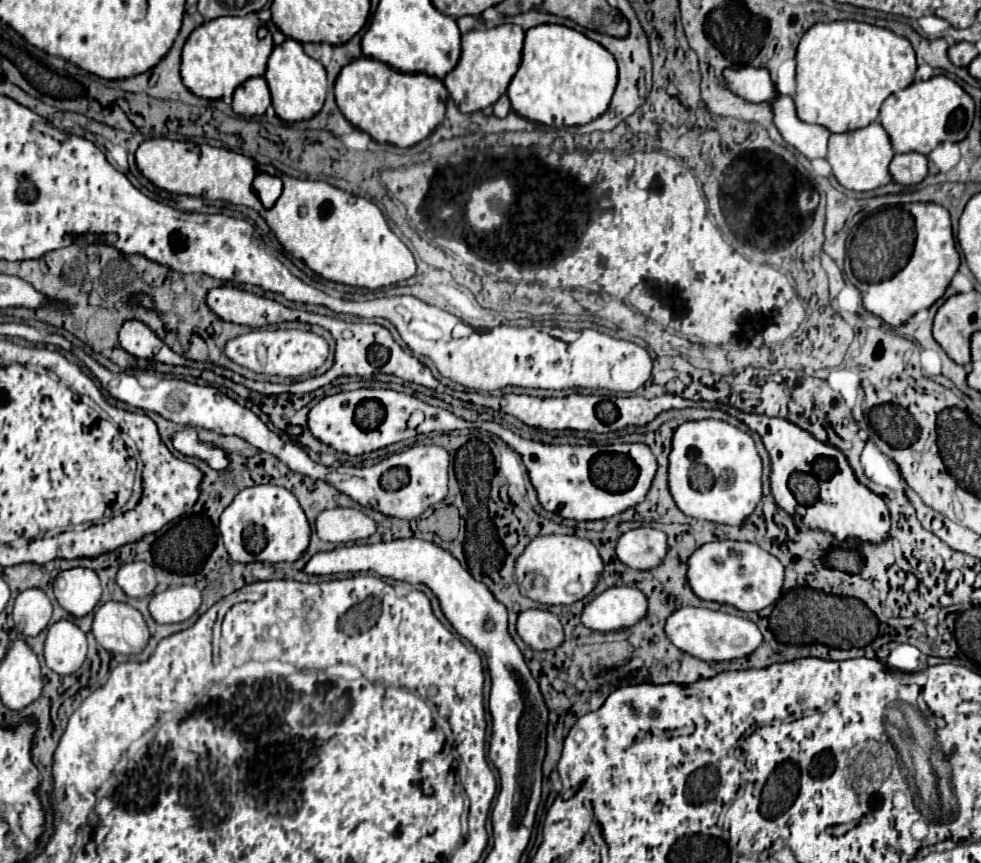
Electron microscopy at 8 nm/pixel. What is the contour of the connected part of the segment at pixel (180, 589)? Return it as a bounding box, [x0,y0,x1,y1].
[150,586,202,624]

